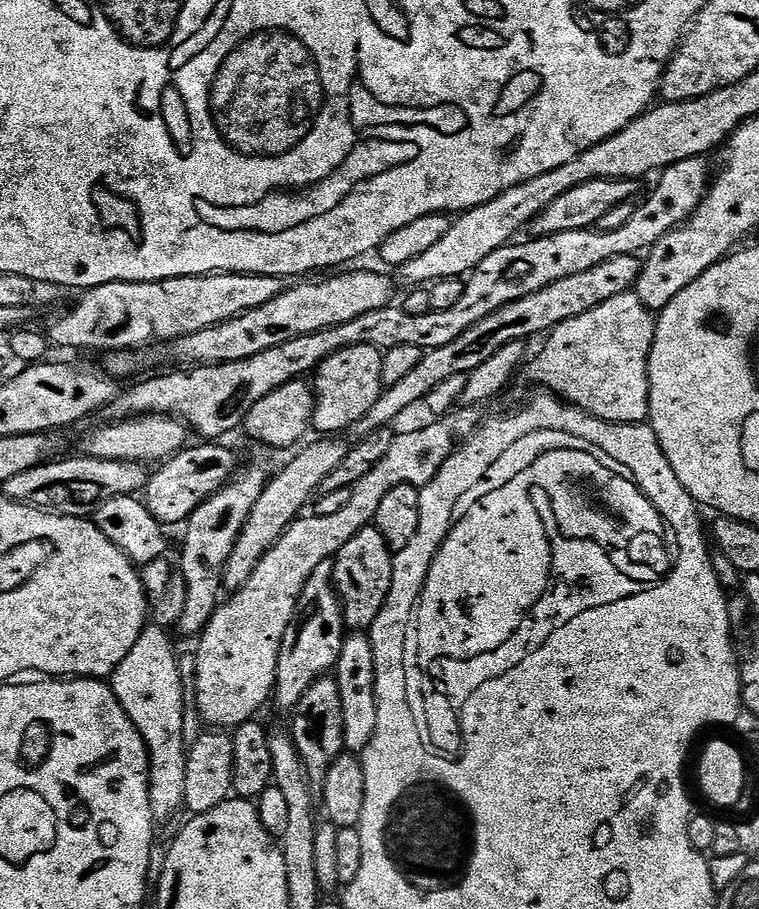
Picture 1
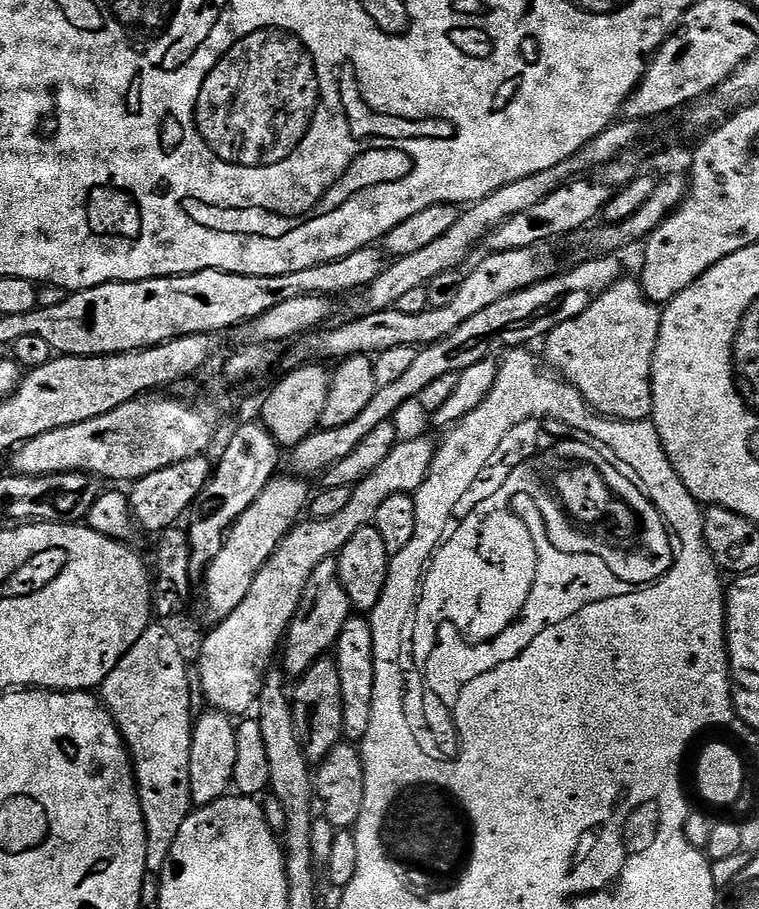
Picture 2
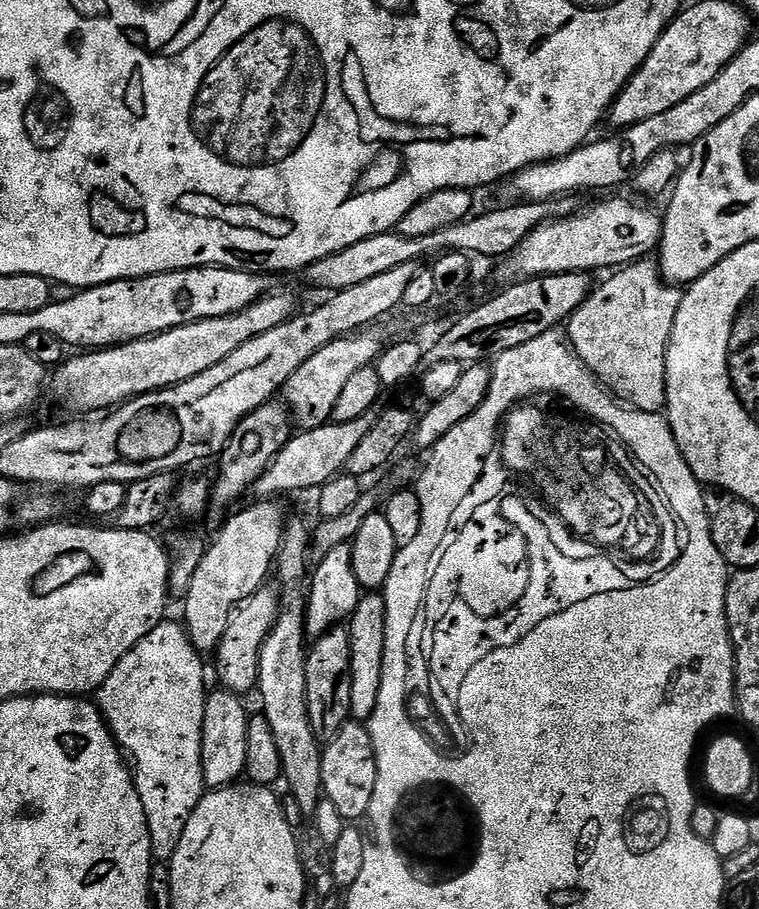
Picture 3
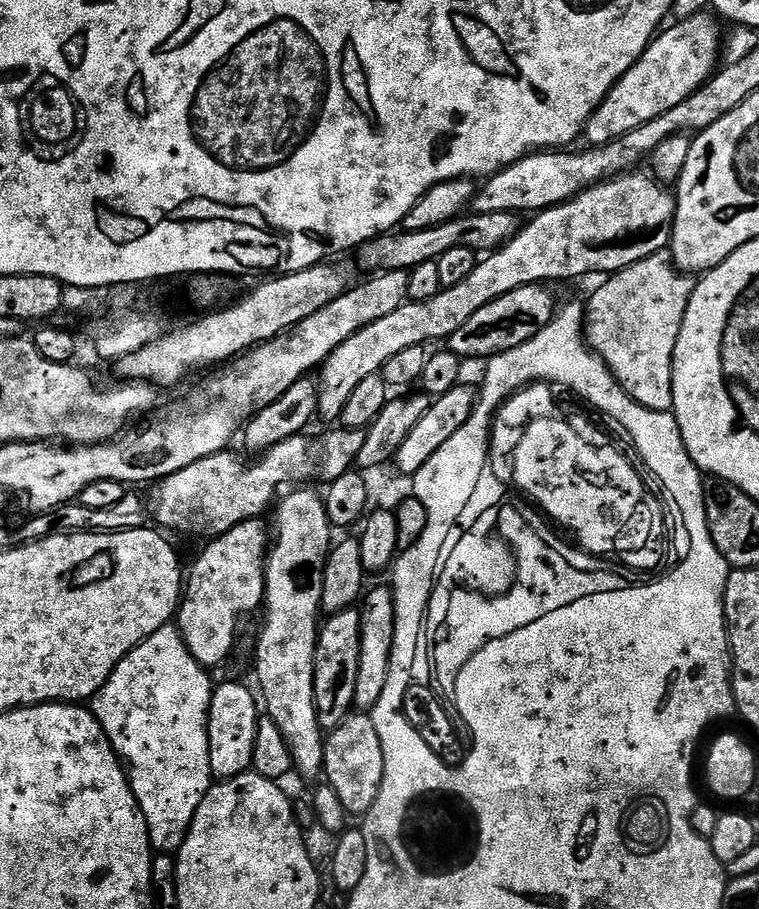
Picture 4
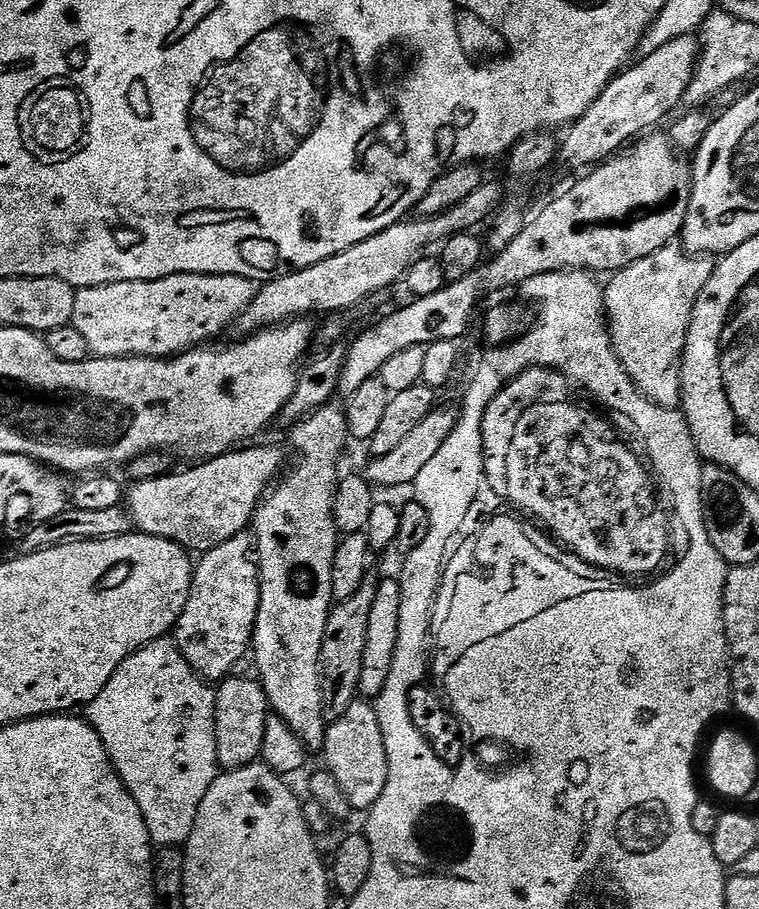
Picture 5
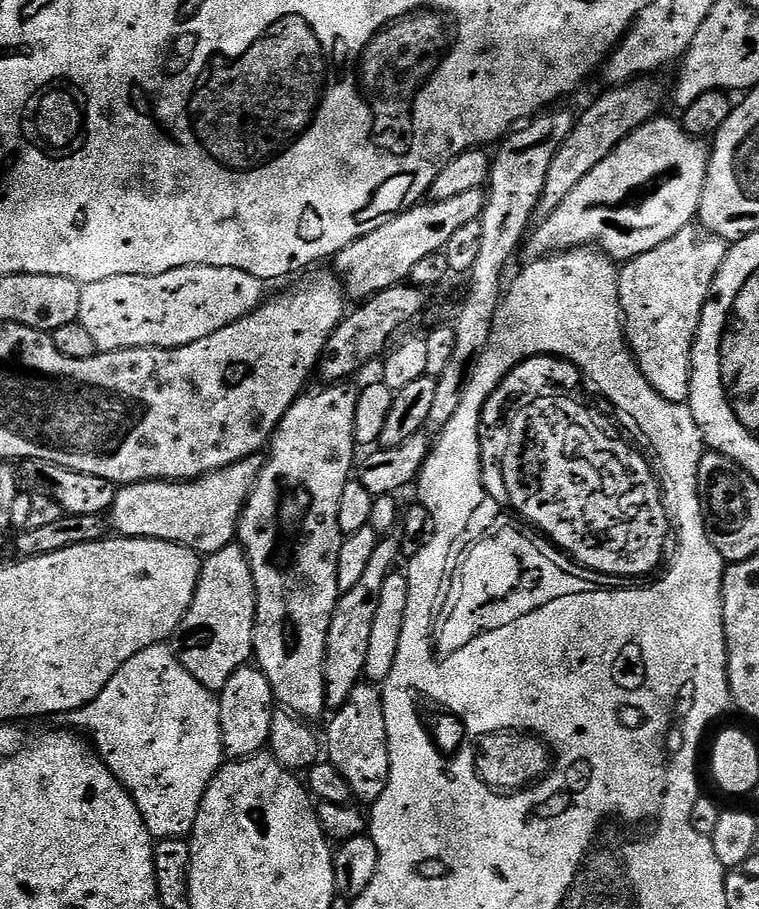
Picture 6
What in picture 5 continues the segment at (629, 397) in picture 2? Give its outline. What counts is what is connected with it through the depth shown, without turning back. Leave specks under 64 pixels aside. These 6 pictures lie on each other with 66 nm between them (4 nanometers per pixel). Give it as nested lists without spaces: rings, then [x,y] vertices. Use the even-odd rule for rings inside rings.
[[[673,242],[615,273],[608,288],[606,284],[603,289],[608,337],[612,339],[614,354],[626,374],[630,374],[634,386],[651,404],[681,407],[680,371],[686,334],[694,306],[706,282],[710,282],[713,267],[713,257],[686,252],[683,243]]]

